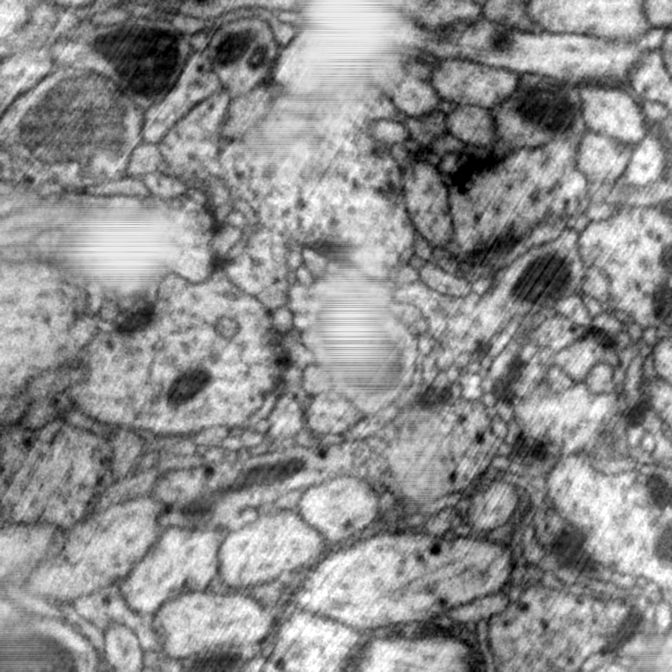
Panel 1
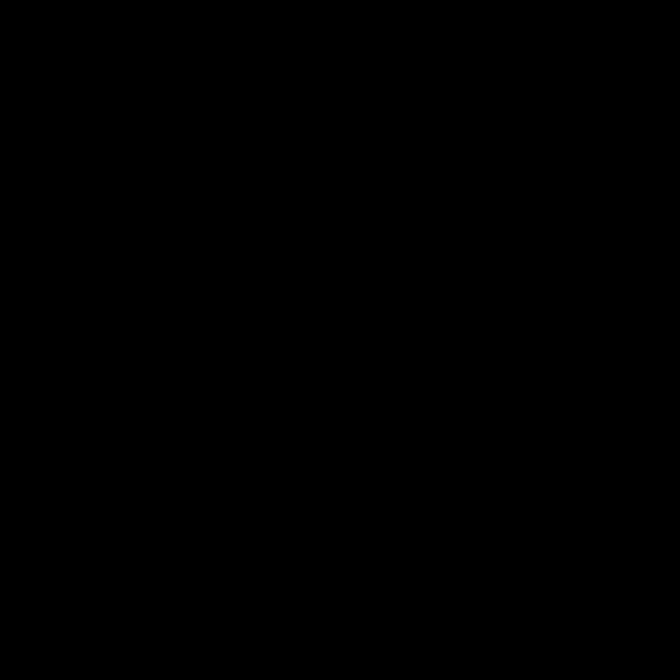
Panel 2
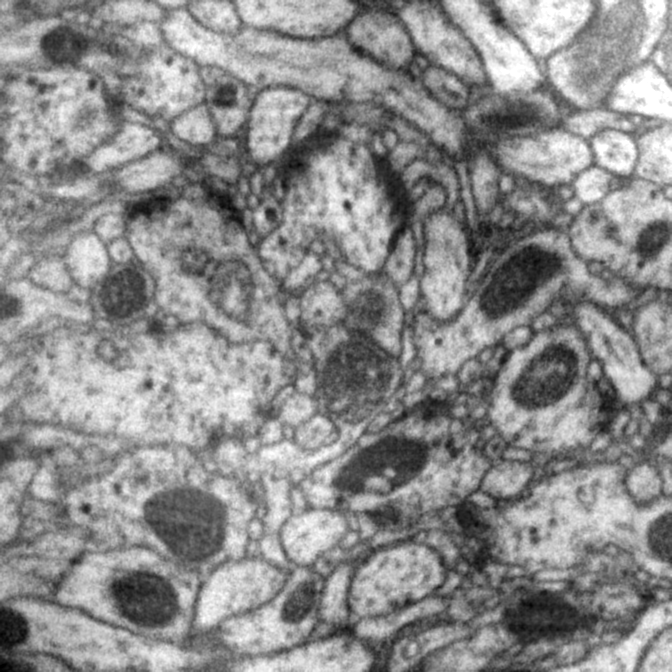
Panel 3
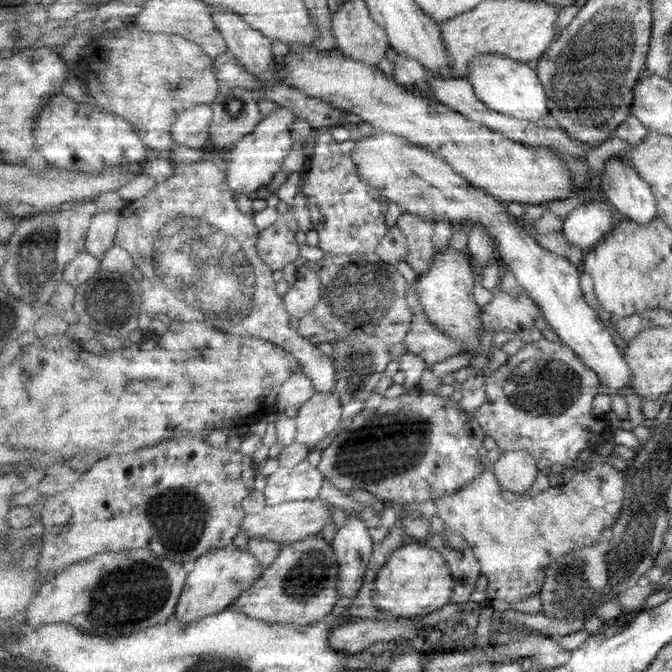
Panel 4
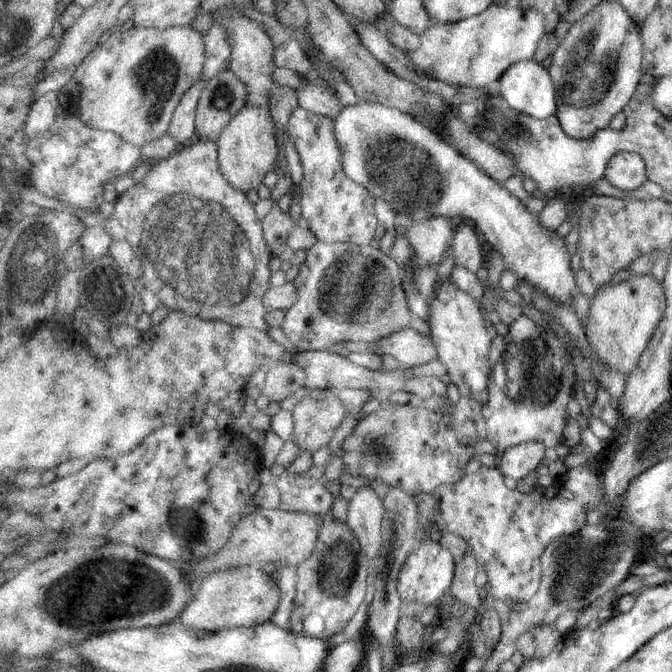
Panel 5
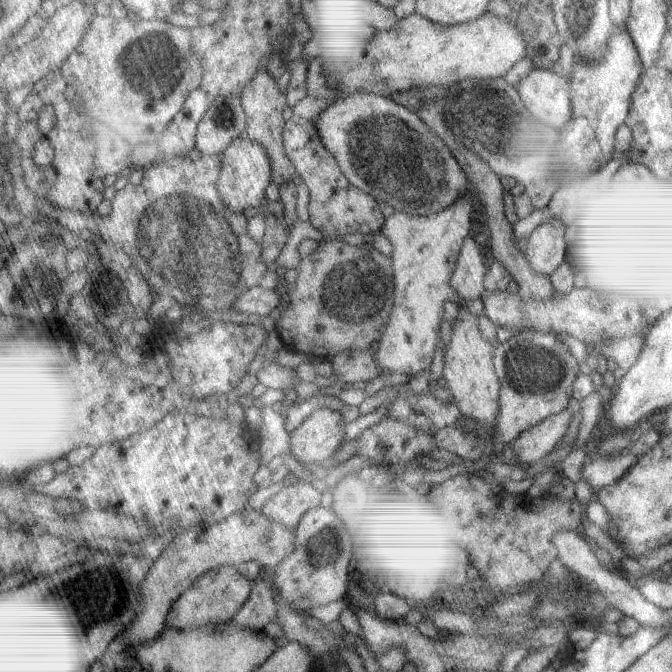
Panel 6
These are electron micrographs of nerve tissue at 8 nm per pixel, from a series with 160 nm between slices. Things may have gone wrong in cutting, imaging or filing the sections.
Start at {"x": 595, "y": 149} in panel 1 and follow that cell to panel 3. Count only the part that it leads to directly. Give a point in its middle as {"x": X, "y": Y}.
{"x": 554, "y": 158}

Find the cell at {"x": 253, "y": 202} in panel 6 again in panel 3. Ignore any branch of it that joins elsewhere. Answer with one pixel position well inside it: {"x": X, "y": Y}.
{"x": 273, "y": 126}

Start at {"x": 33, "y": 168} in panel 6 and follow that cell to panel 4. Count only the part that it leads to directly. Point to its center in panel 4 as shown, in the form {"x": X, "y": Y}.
{"x": 71, "y": 135}

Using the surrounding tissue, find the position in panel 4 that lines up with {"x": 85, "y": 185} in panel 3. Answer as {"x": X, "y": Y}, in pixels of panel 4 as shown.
{"x": 71, "y": 184}

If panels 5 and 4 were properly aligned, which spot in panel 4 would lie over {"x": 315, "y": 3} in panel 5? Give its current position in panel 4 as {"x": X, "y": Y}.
{"x": 320, "y": 30}

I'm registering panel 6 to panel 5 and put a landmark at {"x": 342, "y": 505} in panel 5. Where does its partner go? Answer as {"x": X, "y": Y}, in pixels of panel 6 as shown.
{"x": 328, "y": 505}

